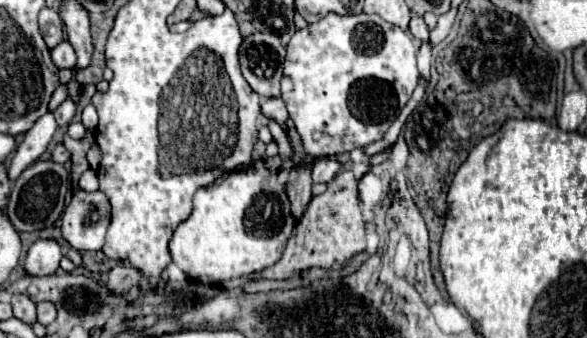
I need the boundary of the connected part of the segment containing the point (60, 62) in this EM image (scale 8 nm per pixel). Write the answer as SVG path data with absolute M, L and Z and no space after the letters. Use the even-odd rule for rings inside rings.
M63 40L59 46L55 46L55 48L51 50L51 60L53 60L53 64L55 64L59 70L61 70L61 68L73 70L73 68L75 68L75 62L77 62L77 56L75 56L71 44L69 44L67 40Z

